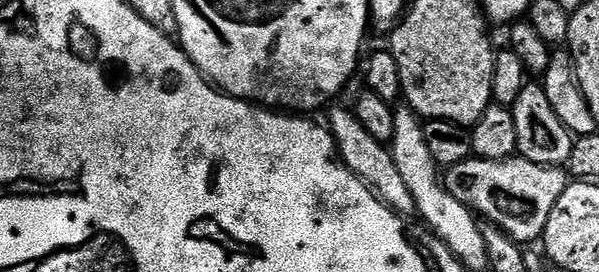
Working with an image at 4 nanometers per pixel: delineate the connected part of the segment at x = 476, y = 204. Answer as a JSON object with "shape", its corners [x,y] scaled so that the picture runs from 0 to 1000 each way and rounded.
{"shape":[[[785,577],[748,618],[740,643],[741,688],[761,739],[785,765],[805,809],[825,820],[861,893],[881,901],[910,857],[913,798],[927,768],[927,739],[940,724],[953,658],[937,614],[893,607],[868,577],[840,592],[813,592]]]}

